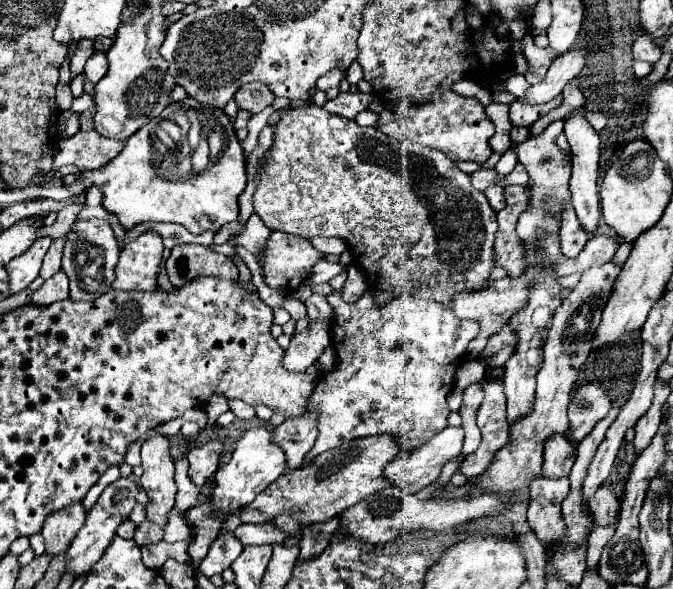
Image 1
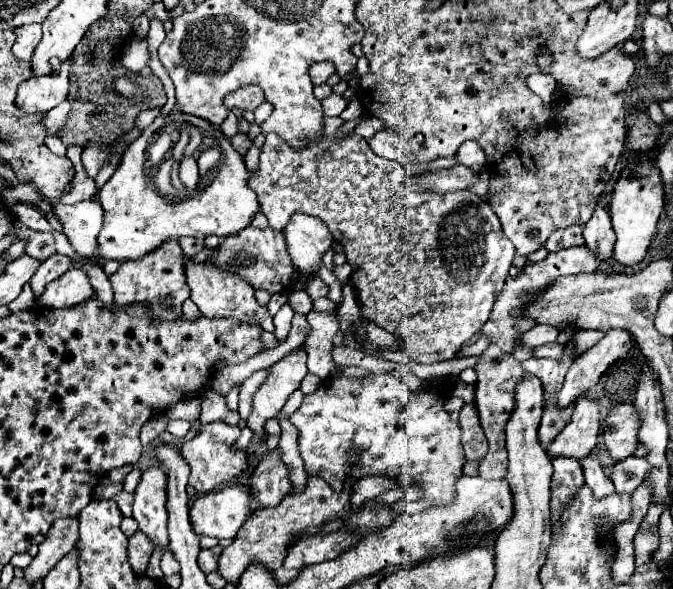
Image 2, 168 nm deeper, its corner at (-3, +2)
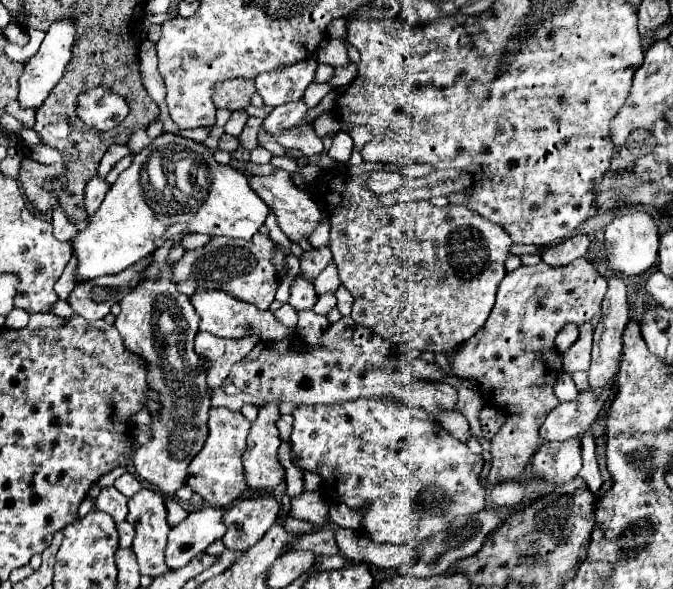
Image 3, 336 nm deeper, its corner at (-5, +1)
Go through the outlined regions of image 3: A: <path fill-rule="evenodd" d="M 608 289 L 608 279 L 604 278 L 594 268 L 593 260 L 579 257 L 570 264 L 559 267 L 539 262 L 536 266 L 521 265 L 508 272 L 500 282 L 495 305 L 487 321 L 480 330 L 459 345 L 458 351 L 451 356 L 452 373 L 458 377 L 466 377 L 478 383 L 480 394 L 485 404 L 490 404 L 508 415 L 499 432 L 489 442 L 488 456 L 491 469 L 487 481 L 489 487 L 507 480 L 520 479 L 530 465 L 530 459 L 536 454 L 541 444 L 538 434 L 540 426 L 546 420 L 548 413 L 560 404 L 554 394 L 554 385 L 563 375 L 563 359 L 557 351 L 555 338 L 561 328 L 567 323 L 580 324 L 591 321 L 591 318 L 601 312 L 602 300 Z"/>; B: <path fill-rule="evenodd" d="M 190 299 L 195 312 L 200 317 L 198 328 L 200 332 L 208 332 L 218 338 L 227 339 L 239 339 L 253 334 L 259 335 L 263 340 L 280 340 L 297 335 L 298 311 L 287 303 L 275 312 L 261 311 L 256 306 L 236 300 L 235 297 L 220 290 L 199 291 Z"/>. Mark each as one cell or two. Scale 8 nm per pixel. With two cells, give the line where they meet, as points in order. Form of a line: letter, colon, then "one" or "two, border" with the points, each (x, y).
A: one
B: two, border (272, 312), (278, 321), (295, 329)

